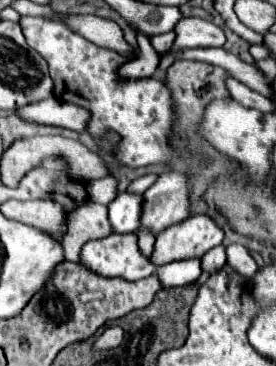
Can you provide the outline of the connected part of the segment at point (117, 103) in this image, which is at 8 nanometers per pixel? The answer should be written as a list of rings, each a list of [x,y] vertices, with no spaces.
[[[22,16],[20,26],[28,44],[48,62],[56,98],[84,106],[92,112],[88,134],[98,138],[106,130],[114,130],[122,136],[118,144],[118,160],[122,164],[138,168],[176,160],[176,154],[168,148],[168,134],[174,122],[174,104],[168,88],[158,78],[116,80],[116,68],[124,64],[126,58],[114,50],[88,42],[62,22]]]

